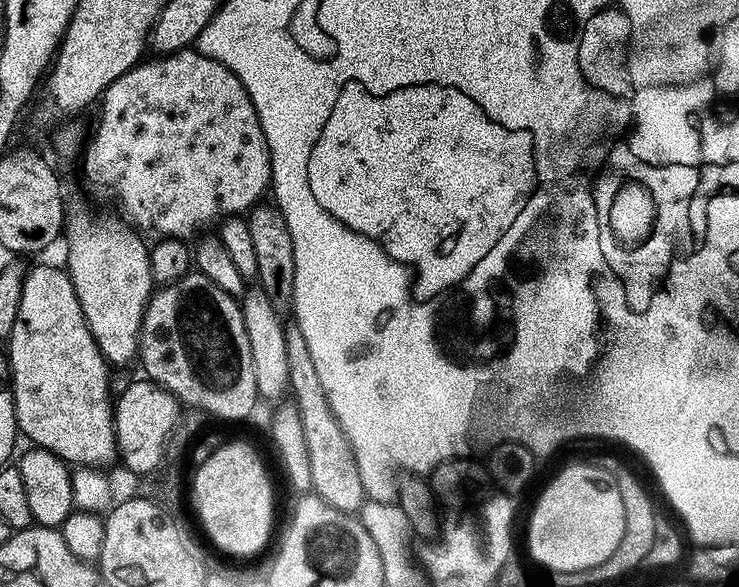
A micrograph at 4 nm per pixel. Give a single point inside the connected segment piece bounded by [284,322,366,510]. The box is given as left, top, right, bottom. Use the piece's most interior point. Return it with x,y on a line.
336,478

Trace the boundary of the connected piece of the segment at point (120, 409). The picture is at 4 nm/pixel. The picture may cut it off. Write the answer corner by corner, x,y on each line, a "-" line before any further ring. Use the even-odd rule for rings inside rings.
147,378
133,379
128,389
119,393
114,400
116,447
122,464
124,460
130,471
139,474
153,472
164,456
164,445
168,443
168,437
181,415
181,405
172,393

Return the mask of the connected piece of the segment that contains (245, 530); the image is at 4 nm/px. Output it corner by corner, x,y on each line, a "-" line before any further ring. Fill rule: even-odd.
221,443
214,449
210,458
196,469
196,481
191,481
190,492
196,499
196,512
200,515
200,524
204,532
224,552
232,556
252,556
268,544
268,535
272,532
272,480
264,469
264,460
248,444

